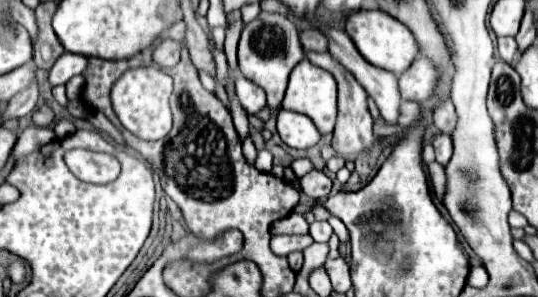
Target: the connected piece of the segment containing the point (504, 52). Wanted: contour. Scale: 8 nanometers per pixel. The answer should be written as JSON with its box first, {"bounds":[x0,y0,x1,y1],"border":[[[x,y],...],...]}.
{"bounds":[497,37,517,63],"border":[[[499,37],[497,39],[497,47],[499,47],[499,55],[503,61],[513,63],[513,59],[517,57],[517,43],[513,37]]]}

